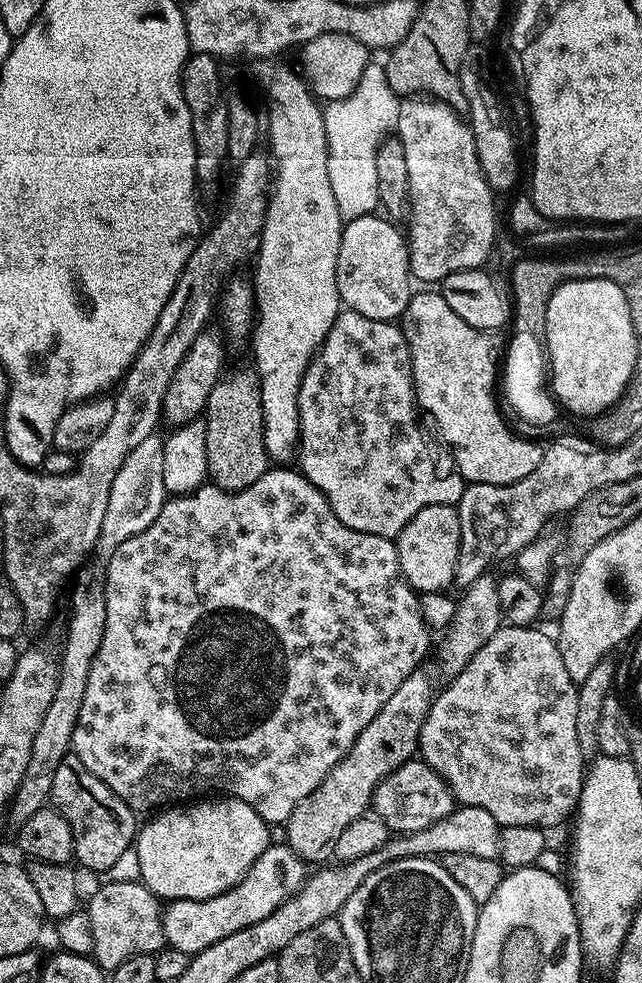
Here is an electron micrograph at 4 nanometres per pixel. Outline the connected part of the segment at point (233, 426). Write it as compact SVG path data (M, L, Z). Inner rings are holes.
M248 368L221 375L214 390L210 390L208 407L202 413L206 426L208 480L224 492L241 492L254 486L270 467L262 426L260 377Z

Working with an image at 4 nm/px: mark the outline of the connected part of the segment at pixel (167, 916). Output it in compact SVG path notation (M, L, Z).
M269 843L268 848L250 866L248 873L237 882L230 890L218 894L214 898L205 900L174 900L163 909L164 913L164 938L174 950L180 950L189 954L195 954L206 950L206 946L214 946L222 938L234 934L234 930L242 930L246 926L254 926L254 922L262 922L282 906L284 900L289 900L299 888L303 888L306 877L309 875L309 865L294 850L289 848L287 843Z

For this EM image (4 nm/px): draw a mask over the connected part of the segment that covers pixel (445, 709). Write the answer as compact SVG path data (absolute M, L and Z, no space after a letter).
M501 626L496 629L494 638L470 658L466 670L462 674L451 677L447 681L448 685L441 687L437 691L430 710L426 714L426 722L422 722L420 731L420 743L418 745L419 759L425 760L436 773L446 782L446 786L452 791L452 799L457 805L463 806L482 806L493 818L500 823L501 827L510 826L534 826L551 830L552 827L563 822L564 819L571 817L576 805L580 803L582 786L586 775L586 759L579 750L577 731L575 723L577 721L578 709L578 684L577 681L566 674L566 662L562 662L559 643L552 640L544 632L539 632L539 627L529 626L527 628L514 628L511 626Z

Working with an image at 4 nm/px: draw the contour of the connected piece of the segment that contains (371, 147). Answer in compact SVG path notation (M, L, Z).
M369 62L349 96L323 105L330 187L334 189L340 219L345 222L377 211L380 199L376 155L385 136L396 127L400 102L401 97L390 90L390 82L386 82L384 64Z

